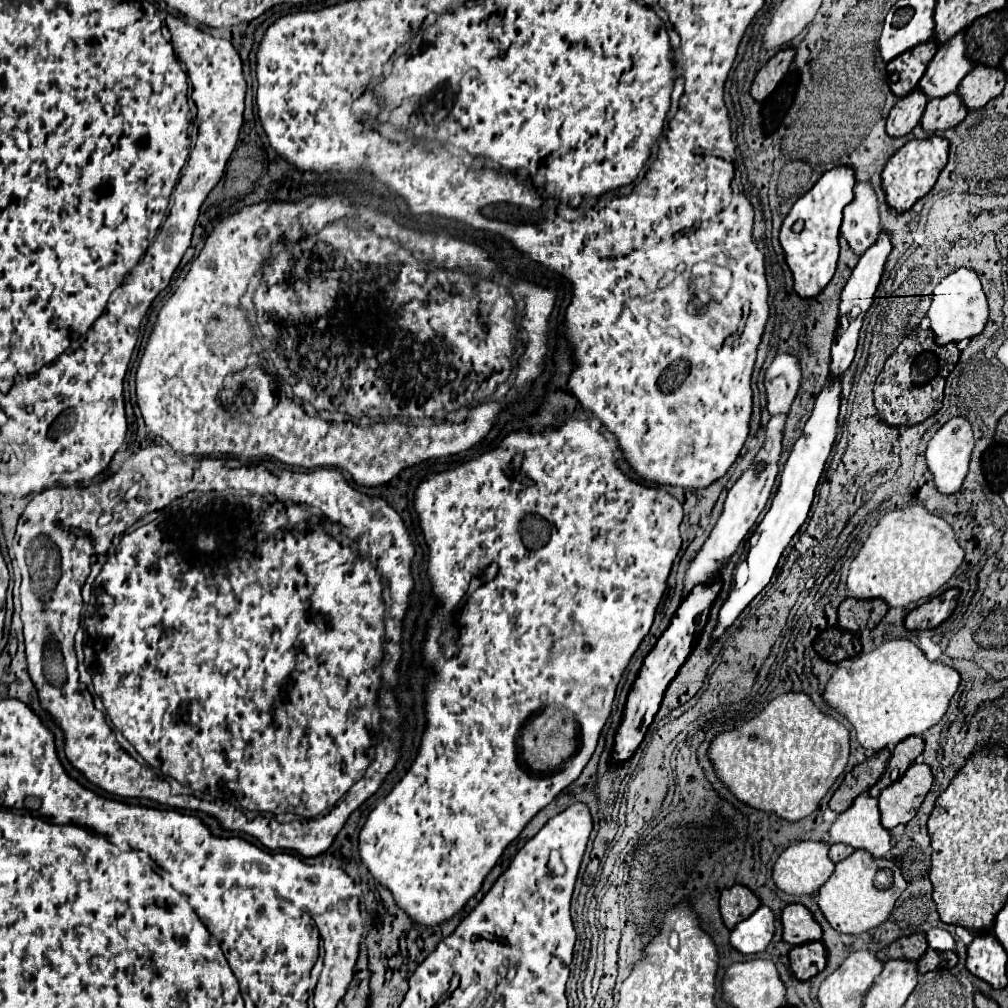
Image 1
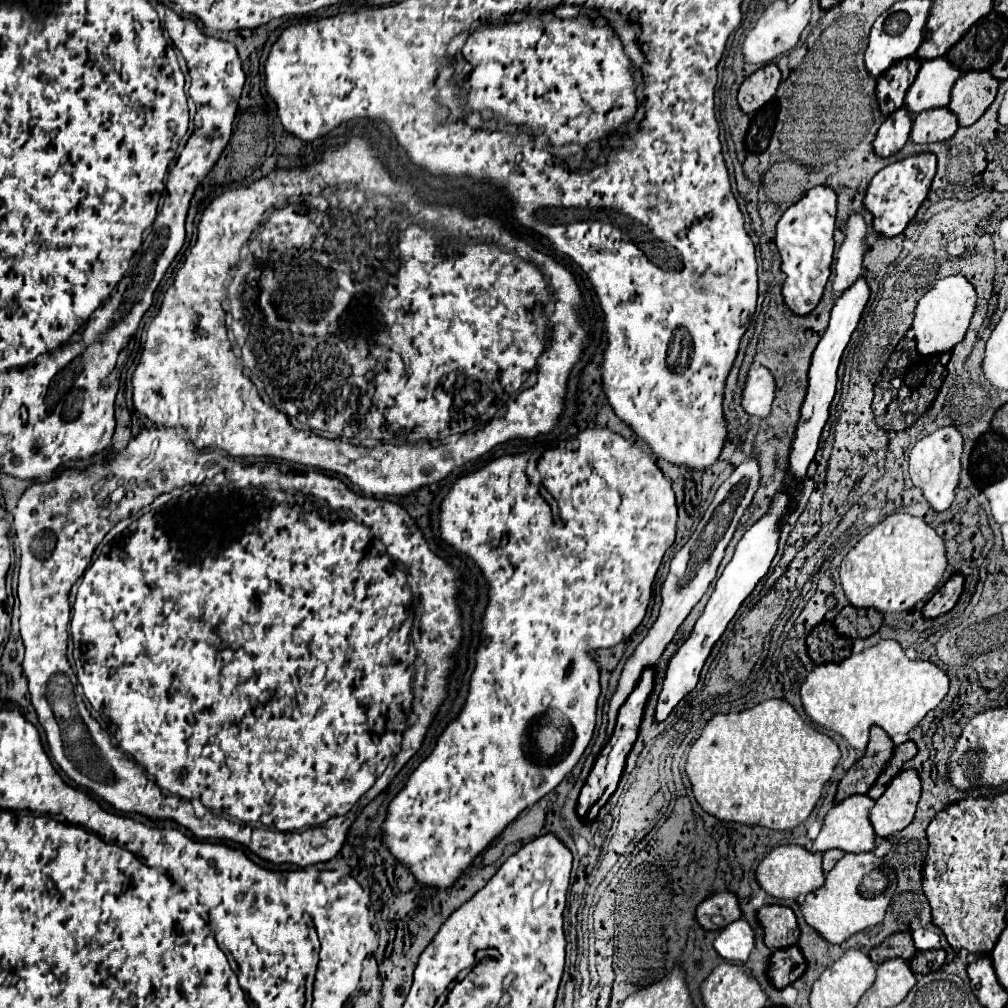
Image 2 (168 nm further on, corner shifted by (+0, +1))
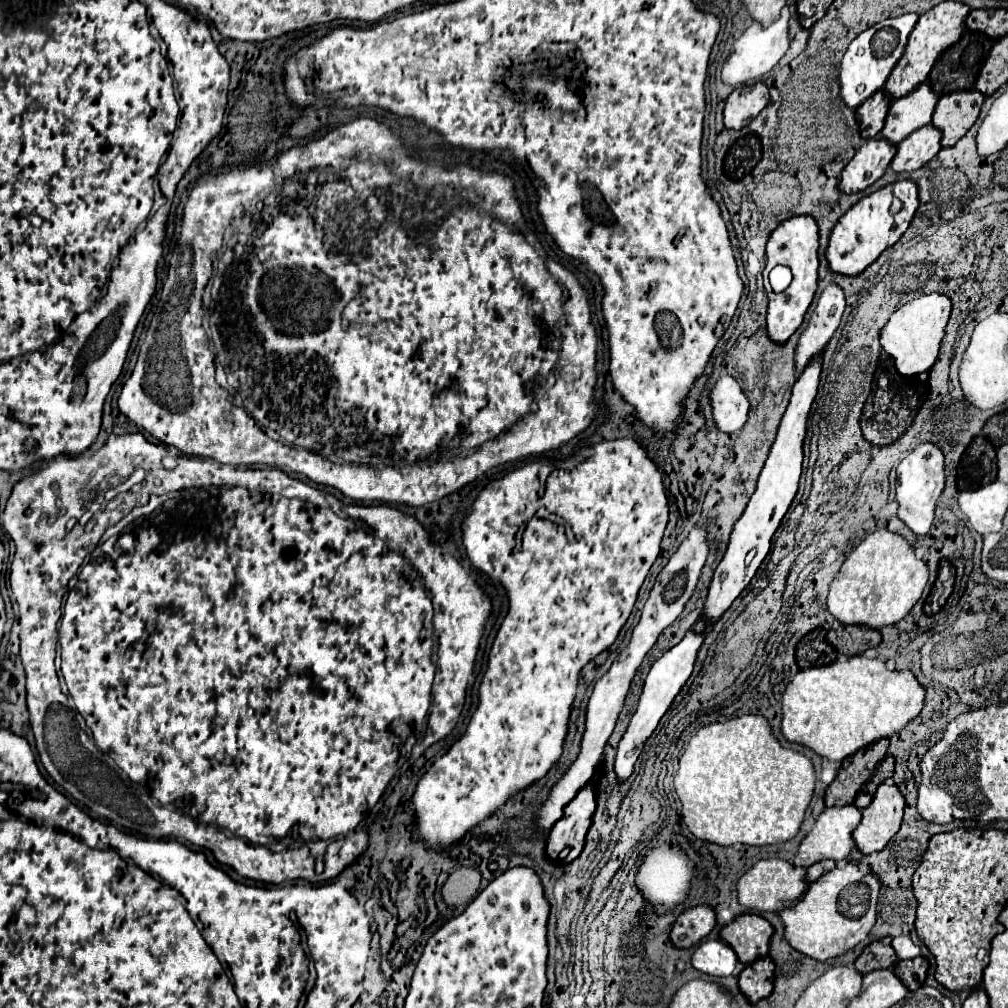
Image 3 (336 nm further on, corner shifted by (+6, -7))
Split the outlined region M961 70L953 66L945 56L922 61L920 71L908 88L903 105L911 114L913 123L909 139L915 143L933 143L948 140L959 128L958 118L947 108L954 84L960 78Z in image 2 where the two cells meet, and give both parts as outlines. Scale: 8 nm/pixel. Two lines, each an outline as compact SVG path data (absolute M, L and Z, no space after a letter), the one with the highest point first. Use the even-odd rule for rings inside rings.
M945 56L922 61L920 71L908 88L903 105L912 117L933 108L947 107L954 84L961 70L953 66Z
M947 107L933 108L912 117L909 139L915 143L933 143L948 140L959 128L958 118Z

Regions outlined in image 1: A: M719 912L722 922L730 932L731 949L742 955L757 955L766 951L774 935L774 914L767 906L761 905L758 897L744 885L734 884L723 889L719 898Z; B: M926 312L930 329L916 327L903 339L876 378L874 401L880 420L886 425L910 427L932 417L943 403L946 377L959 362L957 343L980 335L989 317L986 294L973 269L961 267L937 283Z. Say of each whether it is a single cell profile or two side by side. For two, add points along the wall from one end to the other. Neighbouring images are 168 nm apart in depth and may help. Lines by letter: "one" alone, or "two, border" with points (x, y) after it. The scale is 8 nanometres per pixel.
A: two, border (761, 905), (745, 918), (730, 929)
B: two, border (930, 329), (933, 341), (936, 344), (956, 343)

